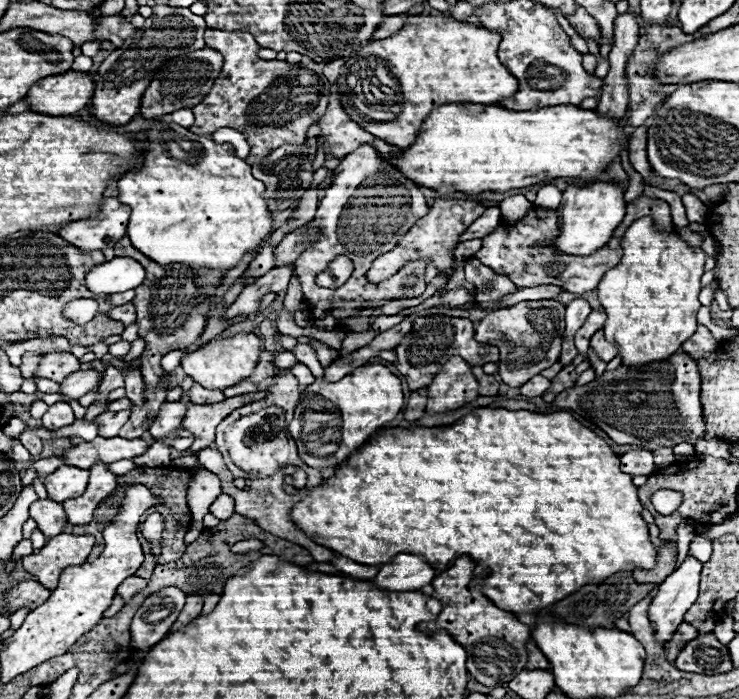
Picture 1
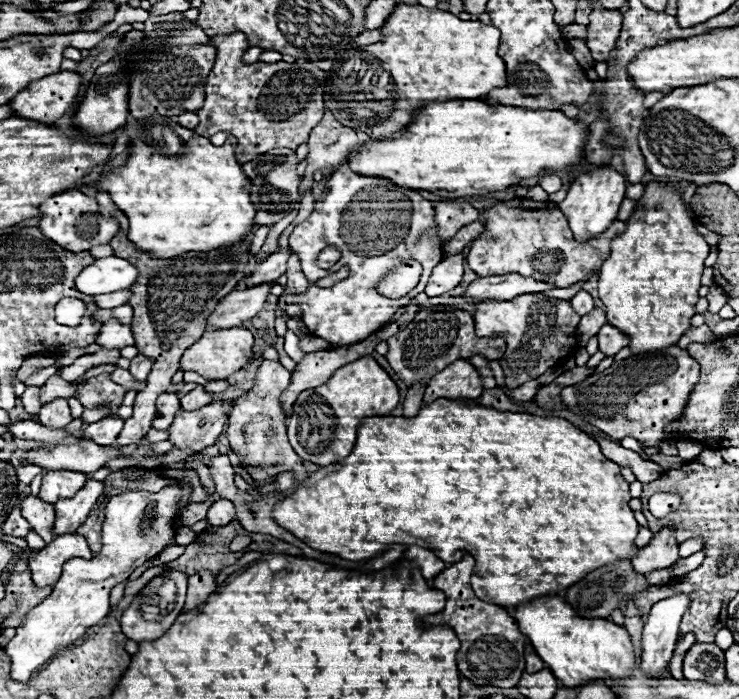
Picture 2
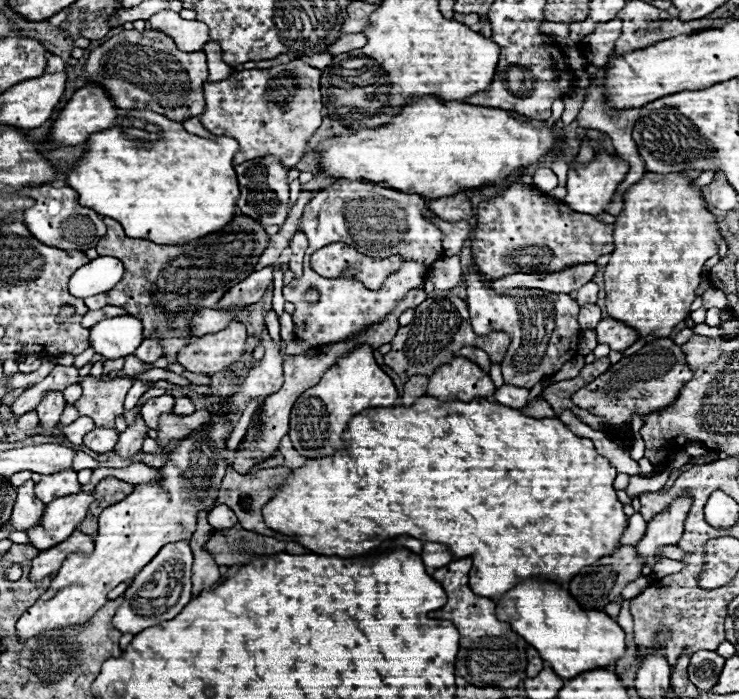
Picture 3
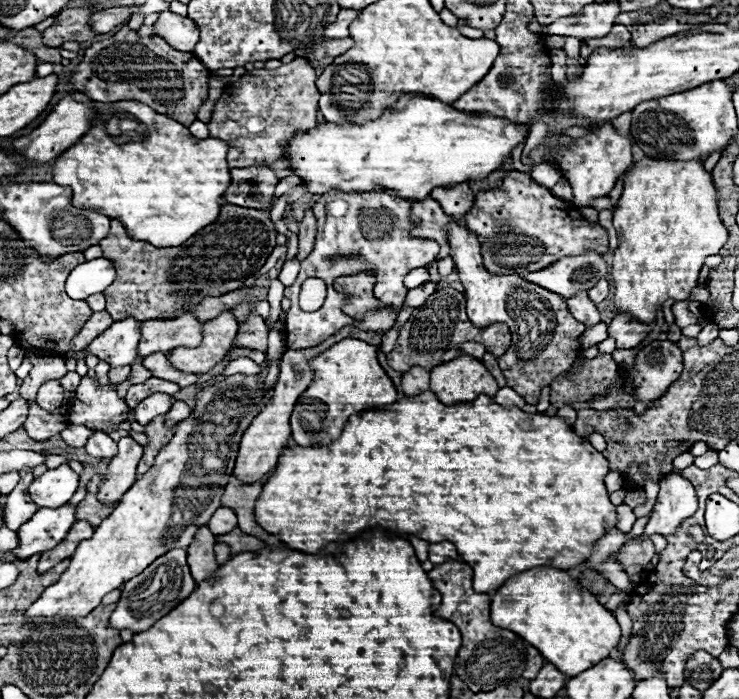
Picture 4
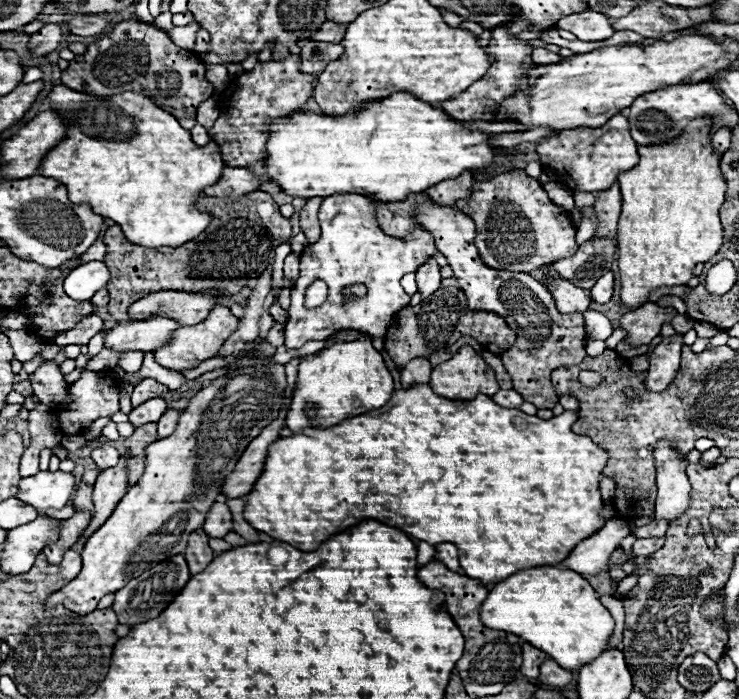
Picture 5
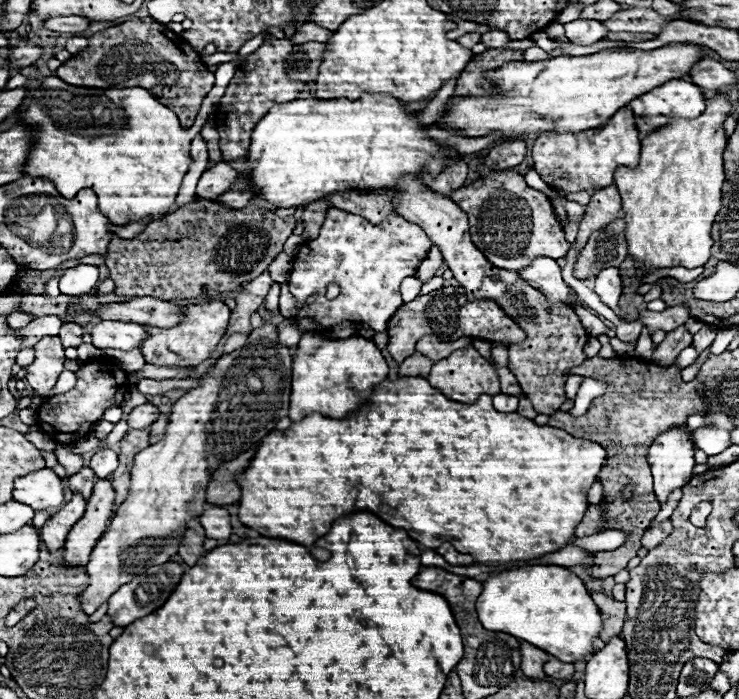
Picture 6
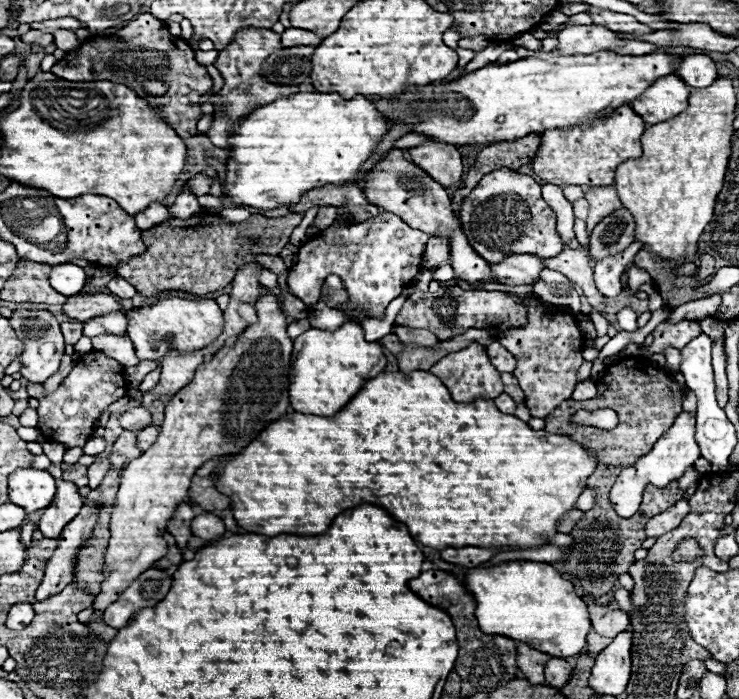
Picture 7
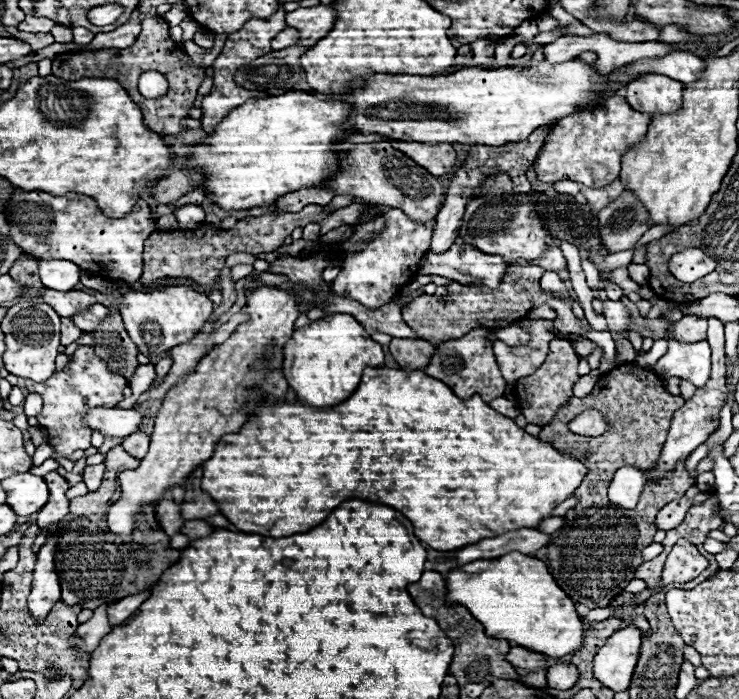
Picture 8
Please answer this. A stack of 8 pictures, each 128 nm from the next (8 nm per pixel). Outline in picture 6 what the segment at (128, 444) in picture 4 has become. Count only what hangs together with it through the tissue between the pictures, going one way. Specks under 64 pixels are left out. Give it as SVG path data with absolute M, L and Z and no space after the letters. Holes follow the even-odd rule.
M96 480L92 496L88 498L86 514L74 524L64 544L64 560L68 566L86 566L96 540L104 534L112 518L114 488L110 480Z

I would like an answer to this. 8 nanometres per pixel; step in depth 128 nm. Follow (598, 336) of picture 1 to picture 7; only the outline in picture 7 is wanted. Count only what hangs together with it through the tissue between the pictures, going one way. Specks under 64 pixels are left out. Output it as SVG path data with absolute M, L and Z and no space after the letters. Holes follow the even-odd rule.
M710 296L710 298L704 298L704 300L694 300L694 302L686 302L686 304L680 304L678 308L674 308L666 322L668 324L676 324L680 320L702 320L702 318L708 318L712 316L720 306L720 296Z

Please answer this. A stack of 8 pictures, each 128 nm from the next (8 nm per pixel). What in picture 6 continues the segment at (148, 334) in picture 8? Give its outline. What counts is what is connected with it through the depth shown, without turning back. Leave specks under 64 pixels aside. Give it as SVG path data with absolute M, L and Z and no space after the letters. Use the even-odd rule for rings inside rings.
M212 300L206 304L188 306L184 314L186 318L174 328L148 328L148 338L140 346L146 362L156 366L198 366L214 352L230 320L228 306L220 300Z

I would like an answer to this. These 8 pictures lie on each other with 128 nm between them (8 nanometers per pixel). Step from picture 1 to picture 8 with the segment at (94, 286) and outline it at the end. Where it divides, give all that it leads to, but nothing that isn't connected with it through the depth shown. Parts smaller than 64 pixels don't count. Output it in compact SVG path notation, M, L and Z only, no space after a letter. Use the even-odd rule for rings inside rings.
M40 260L40 278L50 290L70 292L80 282L80 268L68 260Z

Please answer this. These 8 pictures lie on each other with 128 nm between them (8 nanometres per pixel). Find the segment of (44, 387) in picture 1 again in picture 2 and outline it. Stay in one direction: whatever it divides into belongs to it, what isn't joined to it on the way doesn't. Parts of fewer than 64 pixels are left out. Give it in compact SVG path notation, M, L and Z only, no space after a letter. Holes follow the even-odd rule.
M56 366L42 368L42 370L38 370L32 378L28 378L28 380L26 380L26 384L28 384L28 386L32 386L32 384L36 384L36 386L44 386L44 384L46 384L46 380L48 380L48 376L52 376L54 372L56 372Z

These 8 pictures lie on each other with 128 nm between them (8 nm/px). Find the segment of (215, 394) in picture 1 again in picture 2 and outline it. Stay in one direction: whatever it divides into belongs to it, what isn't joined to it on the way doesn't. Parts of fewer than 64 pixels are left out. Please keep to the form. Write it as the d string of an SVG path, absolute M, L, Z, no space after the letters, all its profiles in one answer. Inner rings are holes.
M196 386L192 392L188 392L184 398L180 398L180 404L184 410L198 410L206 404L214 402L214 394L210 394L204 386Z

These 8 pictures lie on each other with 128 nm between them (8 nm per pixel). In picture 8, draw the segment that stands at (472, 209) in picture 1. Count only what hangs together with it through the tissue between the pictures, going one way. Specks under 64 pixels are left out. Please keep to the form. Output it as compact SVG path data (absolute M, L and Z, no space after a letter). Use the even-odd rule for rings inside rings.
M398 142L402 150L416 164L424 166L434 176L446 176L456 172L456 152L452 144L416 144L416 142Z

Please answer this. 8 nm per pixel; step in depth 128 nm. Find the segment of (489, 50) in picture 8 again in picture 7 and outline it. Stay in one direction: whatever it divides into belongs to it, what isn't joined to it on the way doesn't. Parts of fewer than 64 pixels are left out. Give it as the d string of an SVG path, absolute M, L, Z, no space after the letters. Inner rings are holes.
M472 36L472 38L462 38L458 42L458 48L468 48L468 50L484 50L490 44L490 40L486 36Z

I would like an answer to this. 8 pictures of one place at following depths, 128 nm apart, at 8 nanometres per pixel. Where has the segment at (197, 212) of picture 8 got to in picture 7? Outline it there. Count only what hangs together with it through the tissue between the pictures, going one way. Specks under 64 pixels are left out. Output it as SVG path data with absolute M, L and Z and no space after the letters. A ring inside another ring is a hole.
M188 186L182 188L182 192L176 196L176 202L170 206L170 214L174 218L182 218L182 220L194 216L200 210L202 208L200 208L198 200L196 200L196 196L192 196L192 192L188 192Z

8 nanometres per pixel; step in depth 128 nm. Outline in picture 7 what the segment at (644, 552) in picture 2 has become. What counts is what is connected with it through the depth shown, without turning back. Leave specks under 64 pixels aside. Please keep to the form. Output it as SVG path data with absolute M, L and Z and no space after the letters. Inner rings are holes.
M682 412L674 420L672 428L664 436L660 436L660 440L654 444L654 448L648 454L644 454L634 466L622 470L622 474L618 476L618 480L614 482L614 486L610 490L610 502L612 502L614 510L618 512L618 516L622 516L622 518L634 516L648 482L658 488L666 488L670 482L682 478L690 466L694 466L694 462L700 458L700 448L694 440L694 424L696 424L694 414Z

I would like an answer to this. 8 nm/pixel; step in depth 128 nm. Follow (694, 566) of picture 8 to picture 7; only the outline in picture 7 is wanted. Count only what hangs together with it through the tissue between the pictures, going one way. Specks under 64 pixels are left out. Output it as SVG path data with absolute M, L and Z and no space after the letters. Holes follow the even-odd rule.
M684 540L684 542L680 542L680 546L678 546L676 552L674 552L674 560L678 560L678 562L682 562L682 560L692 560L692 558L696 558L698 554L700 554L698 544L694 544L694 540Z

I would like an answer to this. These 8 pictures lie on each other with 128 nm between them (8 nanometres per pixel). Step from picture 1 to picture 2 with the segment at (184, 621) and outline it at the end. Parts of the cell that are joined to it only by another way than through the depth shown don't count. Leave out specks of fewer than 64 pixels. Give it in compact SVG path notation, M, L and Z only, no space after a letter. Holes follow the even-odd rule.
M206 570L194 574L188 578L188 594L186 594L186 604L182 608L182 612L190 612L192 608L200 606L204 600L208 600L208 596L214 592L216 588L216 582L214 582L214 576Z

